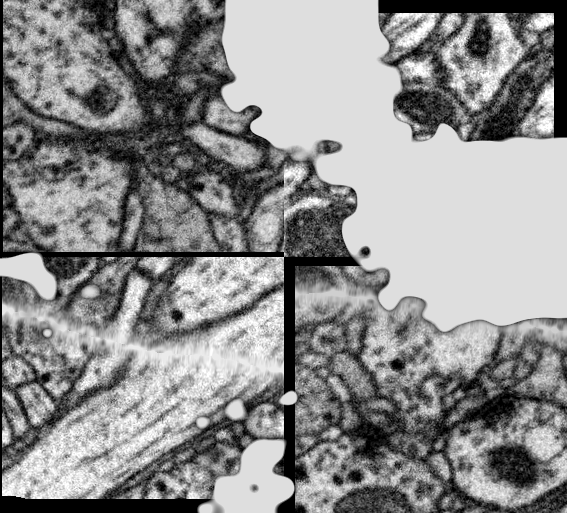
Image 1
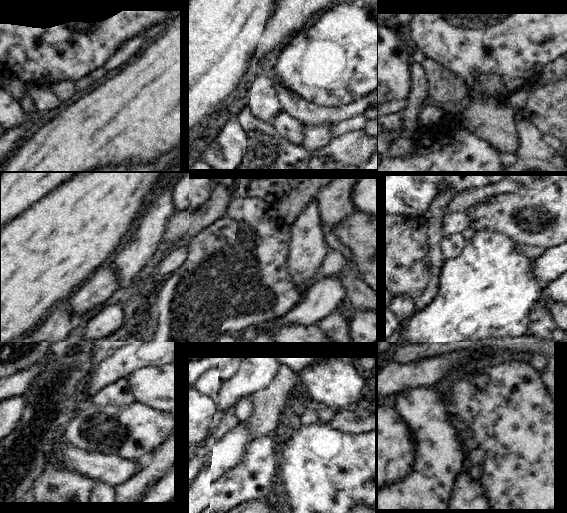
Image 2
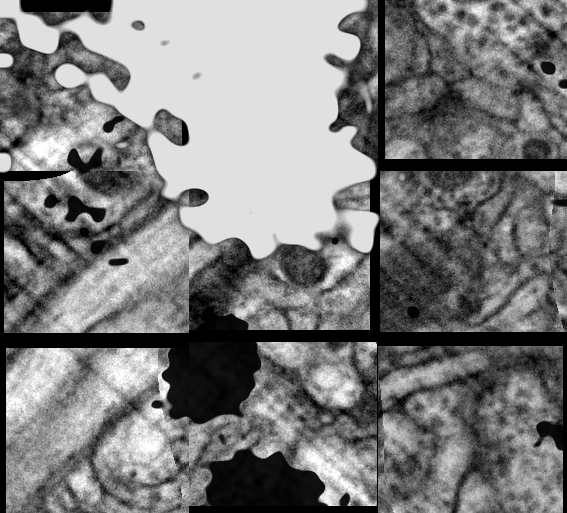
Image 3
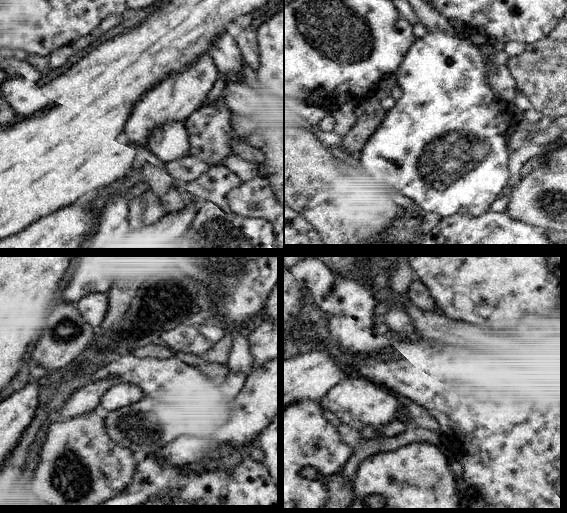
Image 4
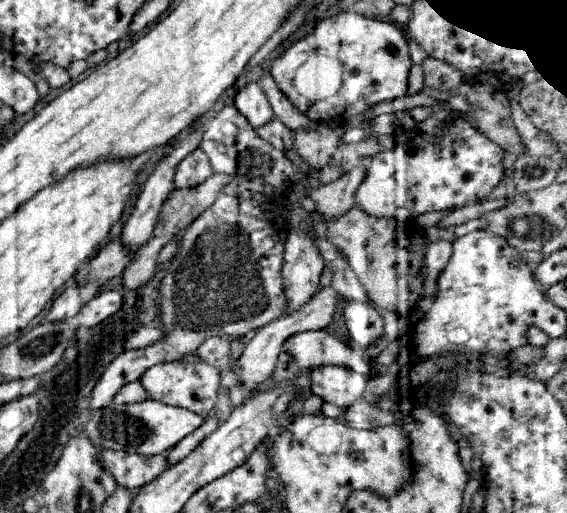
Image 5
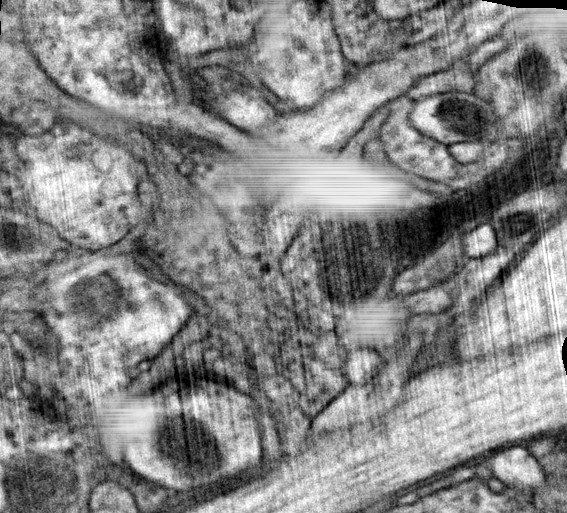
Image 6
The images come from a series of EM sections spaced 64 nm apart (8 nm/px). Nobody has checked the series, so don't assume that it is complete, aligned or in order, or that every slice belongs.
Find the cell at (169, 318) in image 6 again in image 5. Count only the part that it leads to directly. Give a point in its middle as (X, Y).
(444, 162)

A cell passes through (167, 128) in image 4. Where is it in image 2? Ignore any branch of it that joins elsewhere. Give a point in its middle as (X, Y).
(195, 191)

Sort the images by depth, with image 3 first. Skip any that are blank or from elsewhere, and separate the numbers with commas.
3, 2, 5, 1, 6, 4

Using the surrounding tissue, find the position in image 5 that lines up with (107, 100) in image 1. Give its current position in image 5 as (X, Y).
(463, 397)

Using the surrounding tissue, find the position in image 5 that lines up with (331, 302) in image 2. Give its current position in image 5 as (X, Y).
(331, 306)

